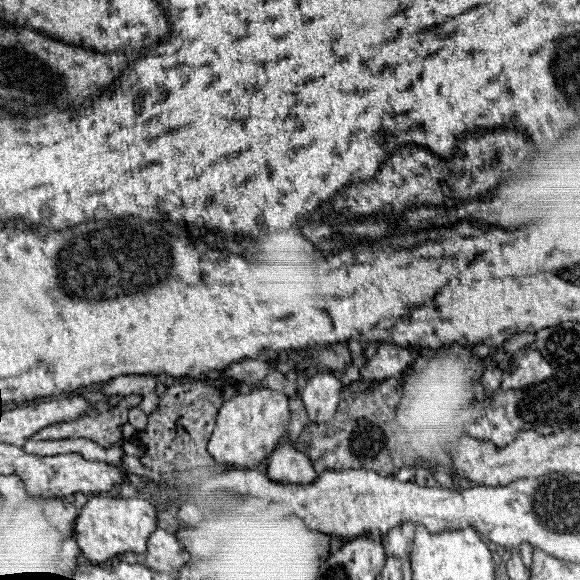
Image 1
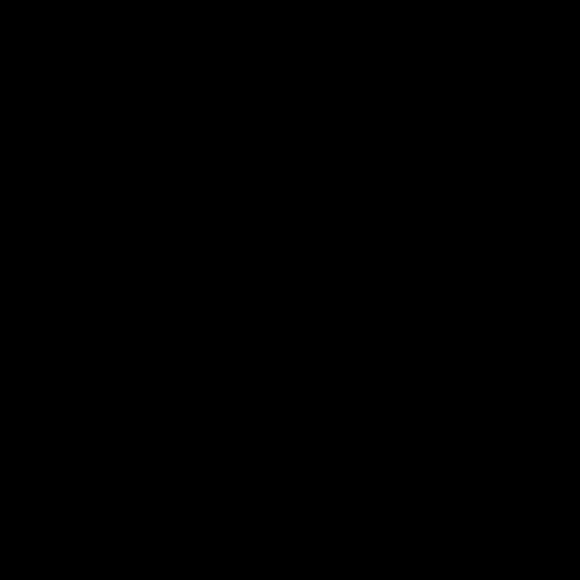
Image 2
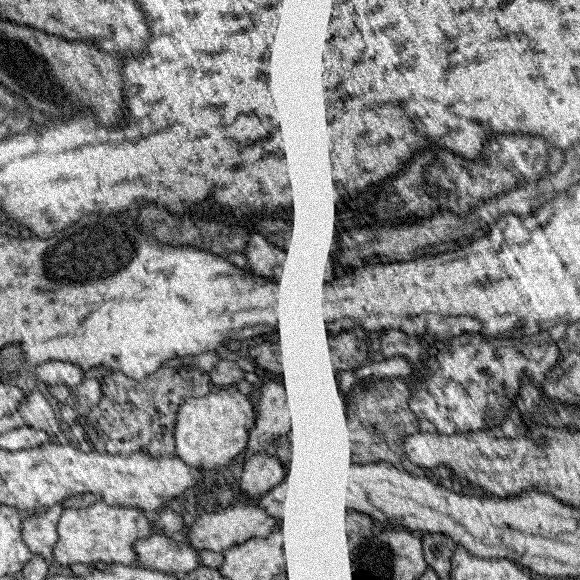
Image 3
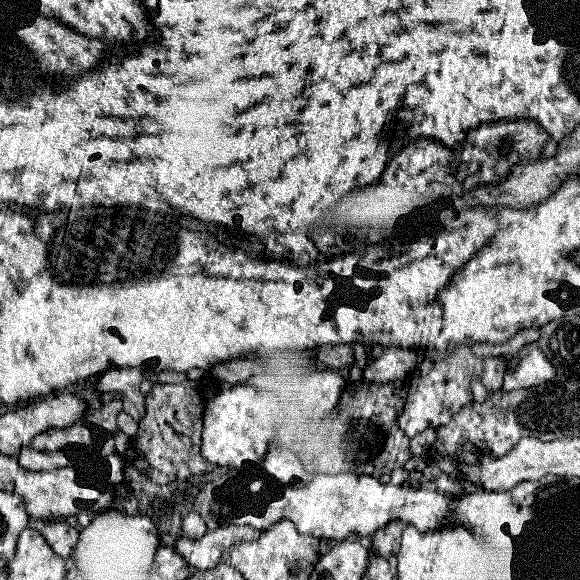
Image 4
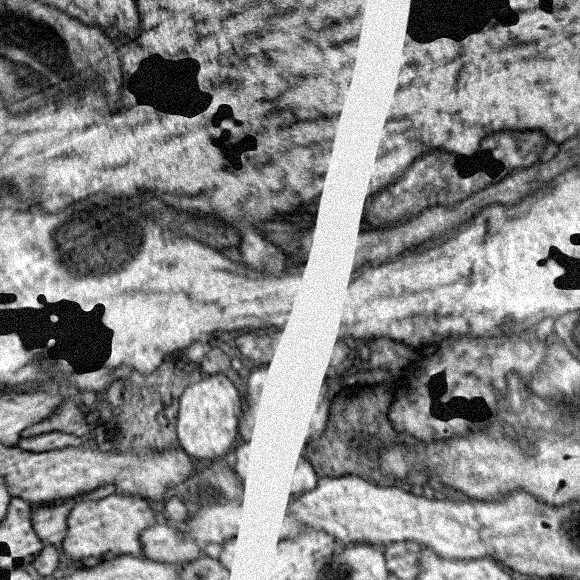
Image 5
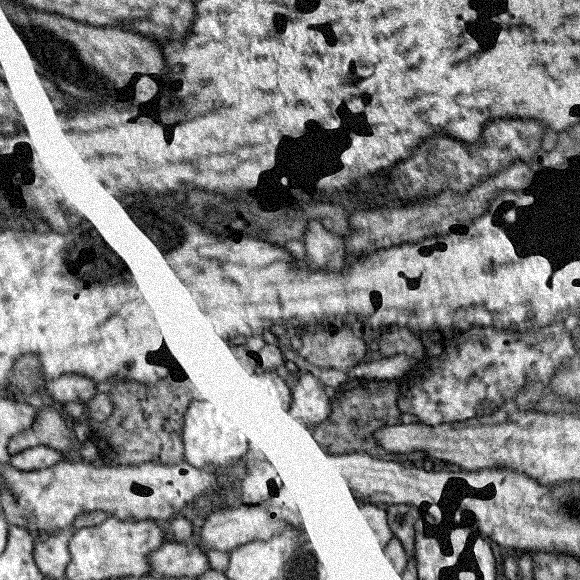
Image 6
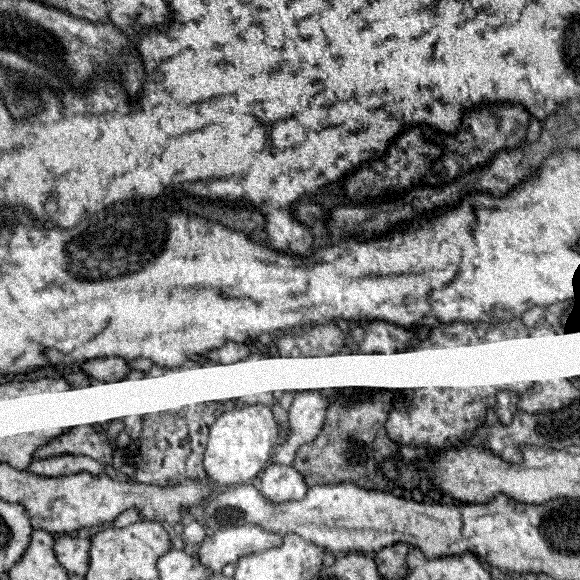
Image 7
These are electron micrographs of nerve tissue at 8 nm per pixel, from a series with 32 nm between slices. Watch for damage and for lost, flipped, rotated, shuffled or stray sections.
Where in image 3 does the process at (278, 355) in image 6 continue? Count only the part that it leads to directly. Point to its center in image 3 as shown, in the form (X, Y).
(228, 373)

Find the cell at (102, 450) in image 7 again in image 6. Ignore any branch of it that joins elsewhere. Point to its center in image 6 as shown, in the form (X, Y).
(49, 429)

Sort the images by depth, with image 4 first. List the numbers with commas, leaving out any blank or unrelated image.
4, 1, 7, 5, 3, 6

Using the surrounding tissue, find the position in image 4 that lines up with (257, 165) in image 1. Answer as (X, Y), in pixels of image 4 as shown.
(269, 170)

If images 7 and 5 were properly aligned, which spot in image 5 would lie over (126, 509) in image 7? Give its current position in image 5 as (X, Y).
(106, 481)

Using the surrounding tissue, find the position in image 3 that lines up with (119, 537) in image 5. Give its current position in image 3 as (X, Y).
(110, 545)

